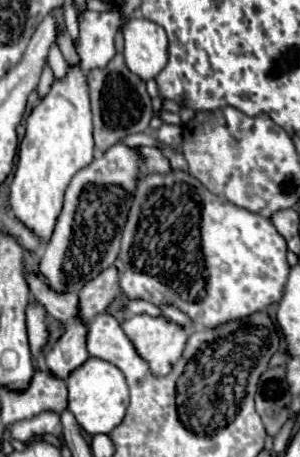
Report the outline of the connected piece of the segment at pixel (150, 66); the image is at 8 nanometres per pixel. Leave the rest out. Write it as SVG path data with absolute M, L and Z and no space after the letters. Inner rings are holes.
M133 16L123 28L123 36L123 56L127 68L141 76L141 80L155 78L169 60L169 42L165 30L147 18Z

